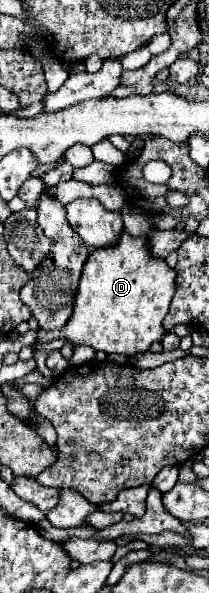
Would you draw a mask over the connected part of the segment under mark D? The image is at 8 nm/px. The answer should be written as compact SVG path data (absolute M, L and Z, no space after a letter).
M123 231L115 245L91 251L83 267L69 325L61 331L39 329L37 343L67 339L73 345L91 345L95 351L135 355L145 353L153 341L161 341L165 335L161 323L177 289L177 271L163 259L153 257L147 239L149 235L131 237Z

